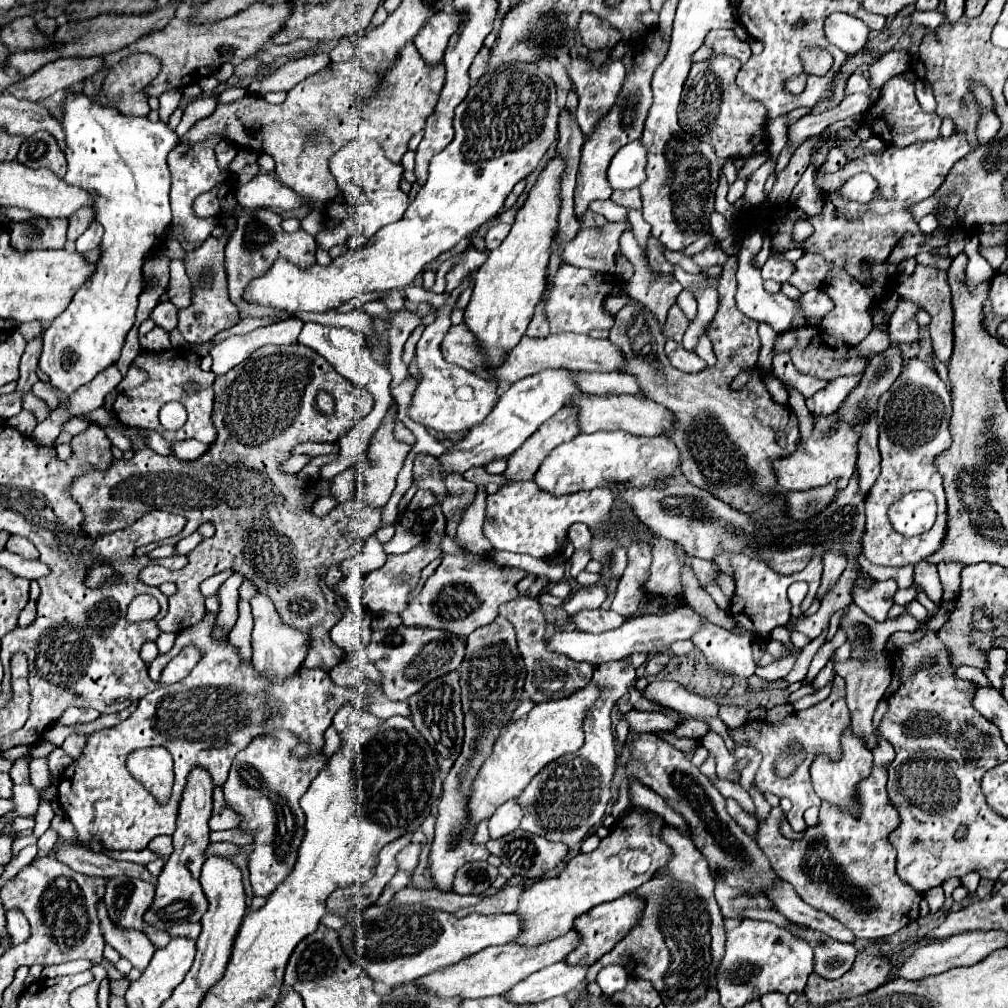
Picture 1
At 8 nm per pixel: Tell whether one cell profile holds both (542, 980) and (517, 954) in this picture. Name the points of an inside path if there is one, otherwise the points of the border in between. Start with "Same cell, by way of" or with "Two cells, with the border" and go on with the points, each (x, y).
Two cells, with the border (512, 989), (517, 983), (529, 977), (529, 975), (540, 971), (542, 968), (549, 967), (550, 964), (562, 961)

